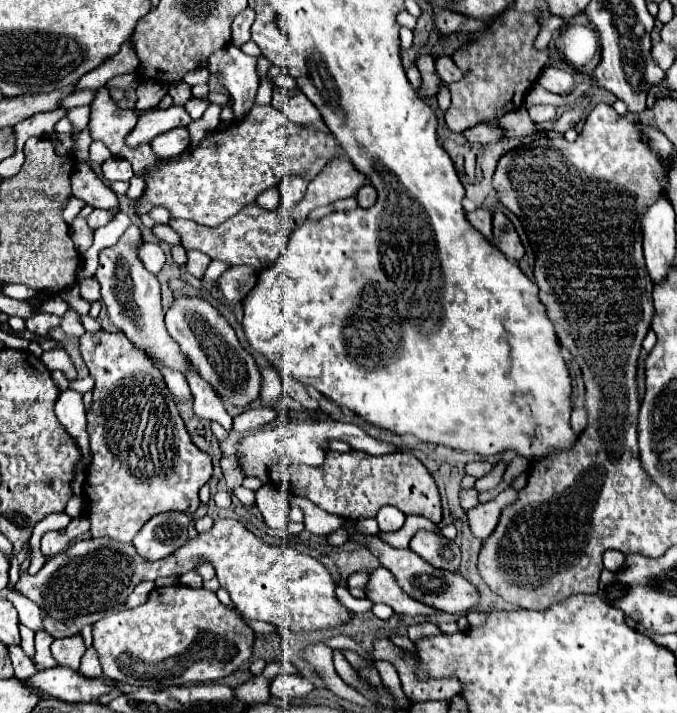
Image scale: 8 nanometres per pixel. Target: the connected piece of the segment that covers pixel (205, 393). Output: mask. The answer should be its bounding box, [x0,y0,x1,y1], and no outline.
[184,366,232,430]

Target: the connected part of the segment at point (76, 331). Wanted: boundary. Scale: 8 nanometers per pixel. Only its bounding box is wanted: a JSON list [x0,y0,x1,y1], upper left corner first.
[60,308,86,336]

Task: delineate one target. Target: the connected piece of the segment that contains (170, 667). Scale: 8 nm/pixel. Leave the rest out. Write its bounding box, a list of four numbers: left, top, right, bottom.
[92,584,254,690]

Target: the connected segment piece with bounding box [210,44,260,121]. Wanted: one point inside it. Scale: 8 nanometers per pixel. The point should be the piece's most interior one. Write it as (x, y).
(239, 73)

